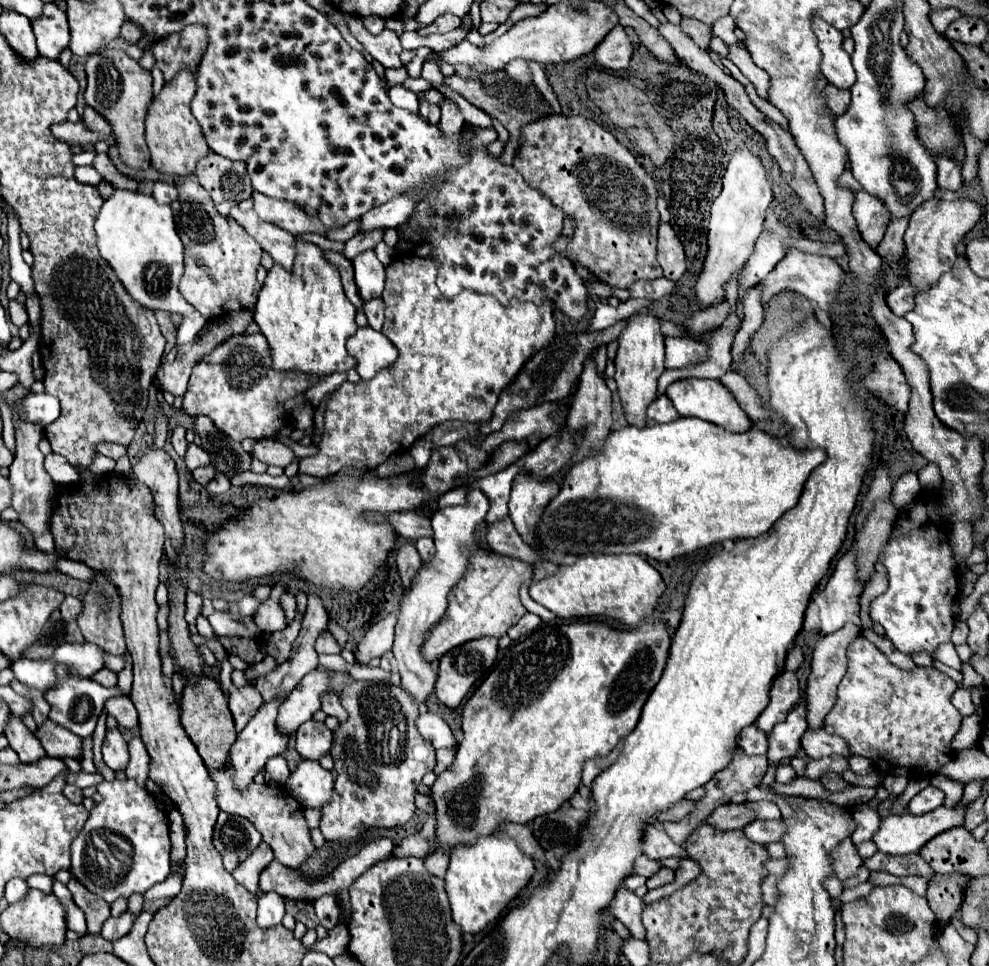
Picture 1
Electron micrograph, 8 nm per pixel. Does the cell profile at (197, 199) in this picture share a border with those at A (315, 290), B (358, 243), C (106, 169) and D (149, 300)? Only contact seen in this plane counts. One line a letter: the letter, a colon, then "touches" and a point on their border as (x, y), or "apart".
A: touches (256, 299)
B: apart
C: apart
D: touches (179, 239)

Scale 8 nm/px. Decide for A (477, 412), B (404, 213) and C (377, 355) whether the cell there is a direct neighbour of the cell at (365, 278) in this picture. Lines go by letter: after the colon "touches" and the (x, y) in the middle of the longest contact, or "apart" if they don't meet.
A: touches (384, 282)
B: apart
C: apart

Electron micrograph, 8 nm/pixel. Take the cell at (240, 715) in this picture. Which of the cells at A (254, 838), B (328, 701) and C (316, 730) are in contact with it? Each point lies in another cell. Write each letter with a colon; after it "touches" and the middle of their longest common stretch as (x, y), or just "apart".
A: apart
B: apart
C: apart

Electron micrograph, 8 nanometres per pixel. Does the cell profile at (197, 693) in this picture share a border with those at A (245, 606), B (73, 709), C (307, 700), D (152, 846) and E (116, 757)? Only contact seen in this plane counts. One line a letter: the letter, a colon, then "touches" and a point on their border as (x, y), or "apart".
A: apart
B: apart
C: apart
D: apart
E: apart

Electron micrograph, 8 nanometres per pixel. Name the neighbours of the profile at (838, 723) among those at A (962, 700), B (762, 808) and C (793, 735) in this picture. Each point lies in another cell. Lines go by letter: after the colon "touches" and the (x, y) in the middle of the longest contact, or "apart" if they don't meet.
A: touches (954, 705)
B: apart
C: apart

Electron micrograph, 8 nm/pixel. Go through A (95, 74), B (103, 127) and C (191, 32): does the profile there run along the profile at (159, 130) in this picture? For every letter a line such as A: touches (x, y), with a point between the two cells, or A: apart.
A: touches (144, 131)
B: apart
C: touches (179, 72)

